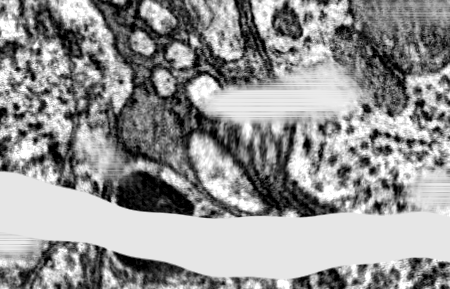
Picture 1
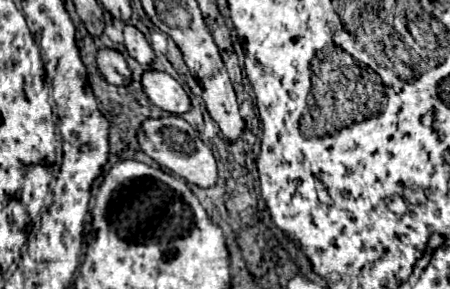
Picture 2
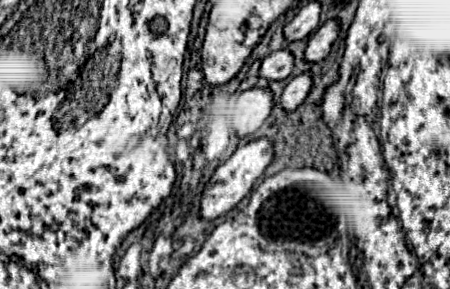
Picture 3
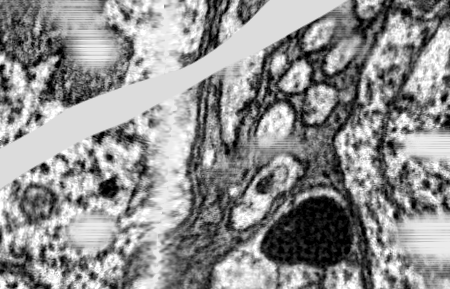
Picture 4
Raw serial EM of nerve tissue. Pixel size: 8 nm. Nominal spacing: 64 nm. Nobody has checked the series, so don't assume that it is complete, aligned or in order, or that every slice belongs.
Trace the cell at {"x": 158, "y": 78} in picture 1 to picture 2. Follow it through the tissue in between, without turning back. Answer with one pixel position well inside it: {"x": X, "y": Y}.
{"x": 113, "y": 64}

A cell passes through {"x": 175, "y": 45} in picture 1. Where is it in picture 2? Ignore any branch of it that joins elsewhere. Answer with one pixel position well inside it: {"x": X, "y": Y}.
{"x": 137, "y": 45}

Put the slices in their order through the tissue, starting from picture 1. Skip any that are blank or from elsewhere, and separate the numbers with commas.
1, 3, 4, 2

